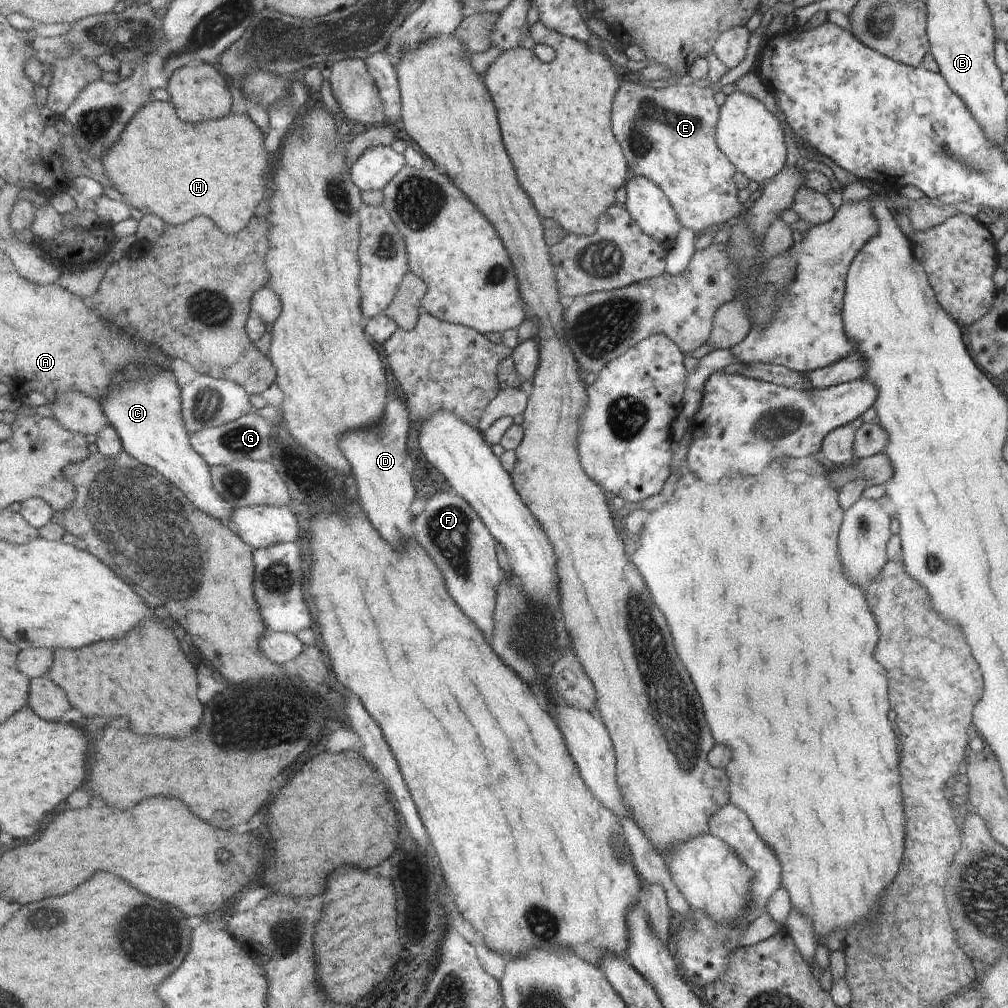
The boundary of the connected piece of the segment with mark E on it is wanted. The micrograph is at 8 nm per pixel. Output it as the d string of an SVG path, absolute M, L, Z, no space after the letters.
M623 80L612 109L613 132L617 134L631 174L649 178L656 183L668 196L669 203L675 208L683 228L693 230L697 237L704 232L726 226L744 210L737 202L738 189L733 181L736 168L716 146L719 108L713 100L713 93L712 88L699 88L689 81L670 83L666 88L653 89L643 81L633 84Z

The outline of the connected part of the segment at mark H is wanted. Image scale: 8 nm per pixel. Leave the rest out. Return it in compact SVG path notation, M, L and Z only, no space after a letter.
M153 100L128 123L117 145L103 156L100 170L111 180L114 188L124 196L127 203L144 215L157 214L167 225L172 226L185 224L191 218L205 216L211 218L224 234L233 235L237 234L237 222L239 232L242 232L255 219L255 212L263 202L265 192L269 192L271 188L278 152L269 153L265 148L265 133L266 131L261 131L246 113L231 112L221 119L212 119L200 124L185 123L177 115L177 104L171 100Z

